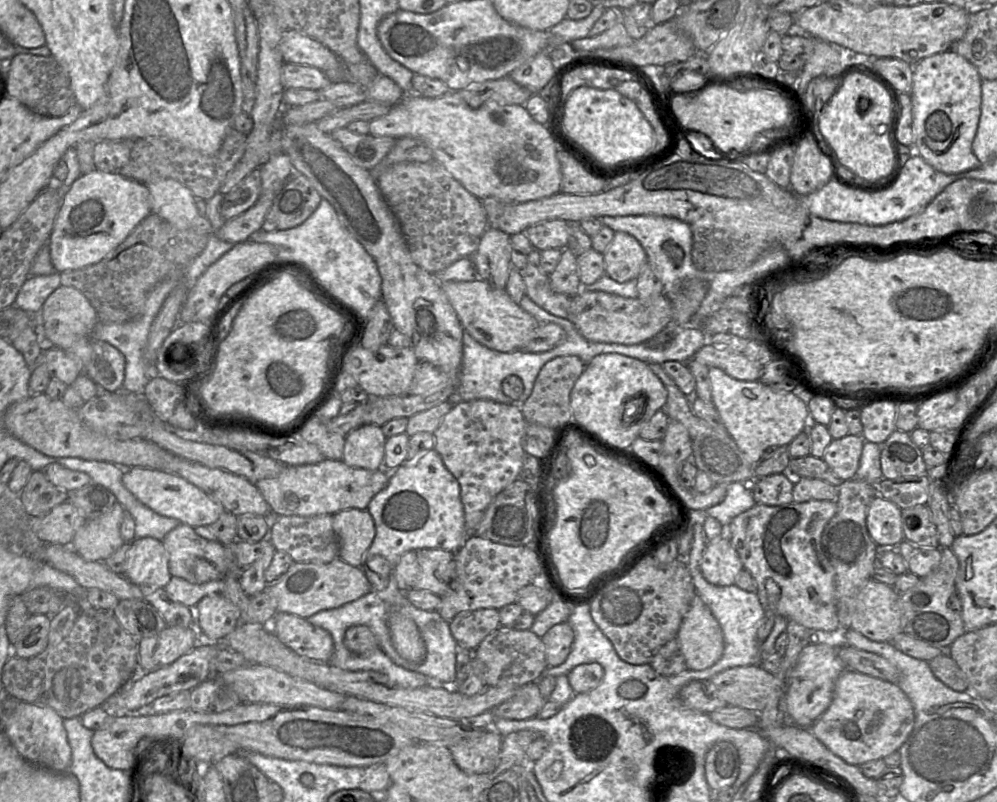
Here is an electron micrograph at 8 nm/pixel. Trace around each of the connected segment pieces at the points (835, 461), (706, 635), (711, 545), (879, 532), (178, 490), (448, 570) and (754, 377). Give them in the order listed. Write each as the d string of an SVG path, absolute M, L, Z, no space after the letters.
M846 435L833 439L822 459L843 481L855 478L865 440L862 436Z
M697 594L676 637L688 670L701 671L717 663L724 652L722 629Z
M727 530L724 536L707 541L700 570L709 583L721 587L734 585L743 569L736 549L727 538Z
M876 496L872 501L866 526L871 539L880 549L898 549L904 540L901 510L893 502Z
M130 467L124 469L124 486L145 506L154 512L175 518L191 527L212 525L225 509L204 491L177 474L161 470Z
M422 548L416 553L419 575L414 588L446 595L456 577L455 553L438 548Z
M707 343L693 357L701 364L717 367L731 377L743 381L758 381L762 374L763 365L754 364L743 353L737 353L727 347L716 347Z

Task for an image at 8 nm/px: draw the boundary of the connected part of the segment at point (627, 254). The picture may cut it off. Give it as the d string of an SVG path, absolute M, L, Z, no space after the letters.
M615 232L604 255L605 273L624 283L639 277L647 265L647 255L640 242L626 232Z

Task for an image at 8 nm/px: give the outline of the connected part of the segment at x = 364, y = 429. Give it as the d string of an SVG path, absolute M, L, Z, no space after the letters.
M362 424L345 436L342 460L351 467L367 470L384 468L386 439L381 426Z

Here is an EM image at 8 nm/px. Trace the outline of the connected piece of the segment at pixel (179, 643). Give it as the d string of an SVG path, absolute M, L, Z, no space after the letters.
M167 626L159 635L139 641L139 669L150 672L172 664L199 643L198 631Z

